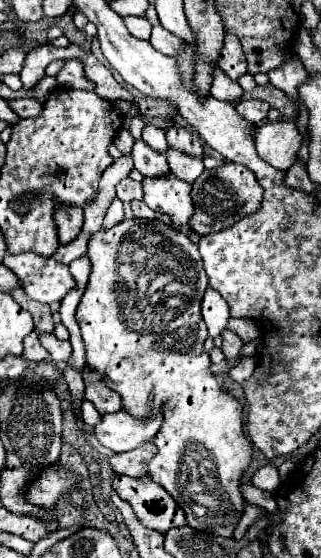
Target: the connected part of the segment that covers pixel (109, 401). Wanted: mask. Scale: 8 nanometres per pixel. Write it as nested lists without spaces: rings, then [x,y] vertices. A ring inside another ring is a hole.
[[[82,372],[82,376],[86,380],[86,400],[90,400],[100,414],[124,410],[122,400],[116,392],[104,388],[104,384],[100,384],[100,380],[96,380],[96,376],[88,376],[88,372]]]

